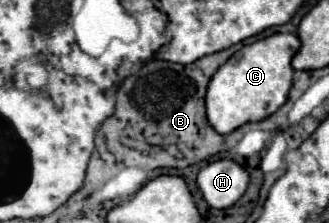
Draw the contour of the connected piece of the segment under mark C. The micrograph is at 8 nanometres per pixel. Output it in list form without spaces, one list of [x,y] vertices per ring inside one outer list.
[[[271,34],[235,52],[215,74],[207,86],[207,120],[219,134],[229,134],[247,122],[259,122],[277,112],[289,96],[293,84],[291,60],[299,50],[295,34]]]

